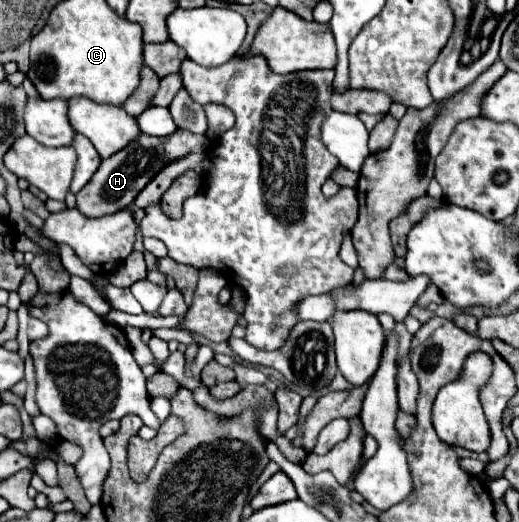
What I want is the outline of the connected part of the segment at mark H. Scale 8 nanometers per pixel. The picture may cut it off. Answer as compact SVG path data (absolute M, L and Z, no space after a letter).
M178 130L172 136L164 138L140 134L138 140L130 142L124 150L102 160L92 180L76 194L76 206L86 218L100 218L124 210L134 202L138 192L158 174L158 170L162 170L166 164L170 164L180 156L186 156L190 152L202 152L204 148L206 148L206 136L192 134L188 130Z

